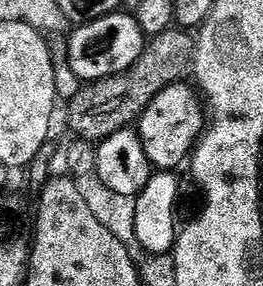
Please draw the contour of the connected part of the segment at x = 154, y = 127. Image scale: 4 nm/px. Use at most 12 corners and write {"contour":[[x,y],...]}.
{"contour":[[165,87],[137,122],[156,170],[178,170],[205,132],[204,102]]}

